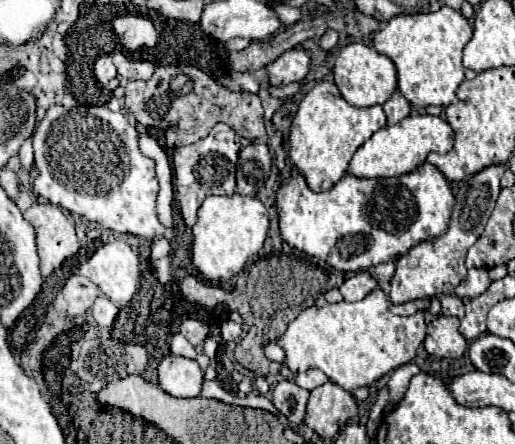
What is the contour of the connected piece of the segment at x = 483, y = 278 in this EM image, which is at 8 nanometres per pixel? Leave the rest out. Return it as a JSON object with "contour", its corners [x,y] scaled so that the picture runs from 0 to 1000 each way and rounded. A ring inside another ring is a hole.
{"contour":[[[915,604],[907,626],[883,649],[883,662],[891,671],[922,671],[930,662],[938,662],[946,649],[950,649],[953,631],[950,631],[950,617],[946,608],[926,608],[926,604]]]}

